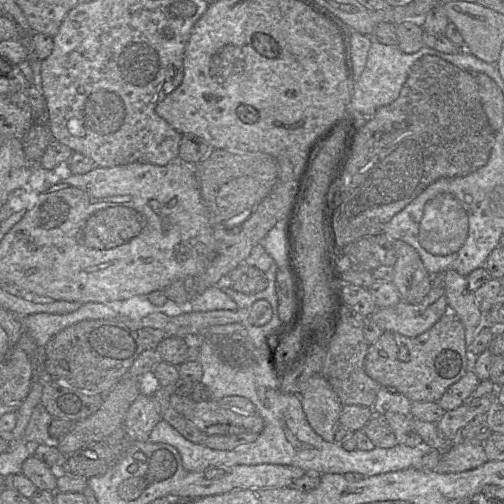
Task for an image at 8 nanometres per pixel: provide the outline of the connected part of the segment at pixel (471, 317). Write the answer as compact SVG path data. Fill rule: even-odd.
M455 270L445 272L445 294L448 309L464 325L465 343L468 348L479 329L484 325L484 314L476 304L474 292L469 289L467 278Z

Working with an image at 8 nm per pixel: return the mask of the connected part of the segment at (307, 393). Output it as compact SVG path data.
M321 374L314 375L303 385L299 397L311 428L323 440L334 442L343 404L329 382Z

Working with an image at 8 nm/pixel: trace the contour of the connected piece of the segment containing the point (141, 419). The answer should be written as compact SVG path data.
M140 394L128 409L123 427L133 442L147 442L152 429L160 420L159 406L154 397Z

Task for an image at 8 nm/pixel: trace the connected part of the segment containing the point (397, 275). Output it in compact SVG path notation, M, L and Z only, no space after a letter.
M393 241L396 263L392 283L398 289L401 301L418 304L431 290L430 275L418 252L408 243Z

